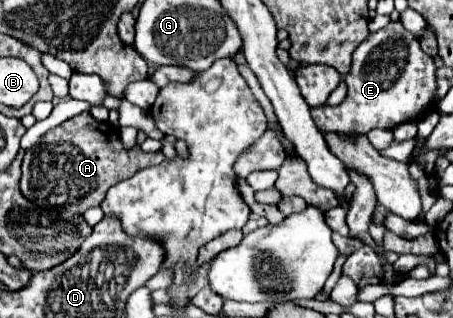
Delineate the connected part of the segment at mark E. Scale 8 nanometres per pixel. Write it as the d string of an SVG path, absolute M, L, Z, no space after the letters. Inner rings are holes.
M389 22L385 28L369 34L353 52L351 72L343 78L349 88L347 98L339 106L323 104L311 108L311 118L325 134L367 134L373 128L393 130L401 122L417 120L427 112L437 90L435 70L433 58L425 56L417 36L405 30L401 22Z

